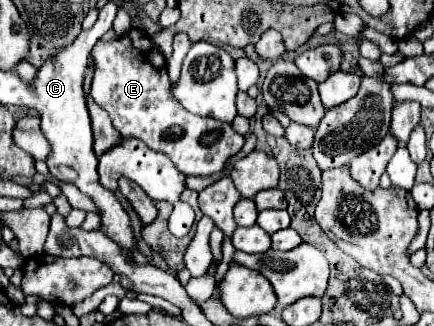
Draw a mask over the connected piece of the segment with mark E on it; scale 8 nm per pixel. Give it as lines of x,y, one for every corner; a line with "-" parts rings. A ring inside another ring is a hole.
129,29
127,33
123,33
121,37
113,39
113,41
97,41
97,45
91,51
91,65
93,65
93,79
91,79
89,95
99,107
103,107
109,113
113,127
121,133
121,137
123,139
129,139
129,137
141,139
149,149
169,155
181,173
185,173
185,175
217,173
217,171
221,171
225,159
229,159
233,153
241,151
245,137
235,133
229,123
193,115
187,109
183,109
179,105
179,101
175,101
175,97
171,97
171,83
169,83
169,75
167,75
165,57
153,45
149,35
143,33
141,29

